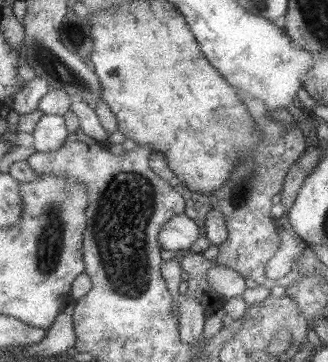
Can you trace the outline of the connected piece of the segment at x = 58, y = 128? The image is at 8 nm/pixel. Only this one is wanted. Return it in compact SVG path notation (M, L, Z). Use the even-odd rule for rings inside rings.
M42 114L32 134L32 147L37 152L53 152L64 144L67 133L63 117Z

